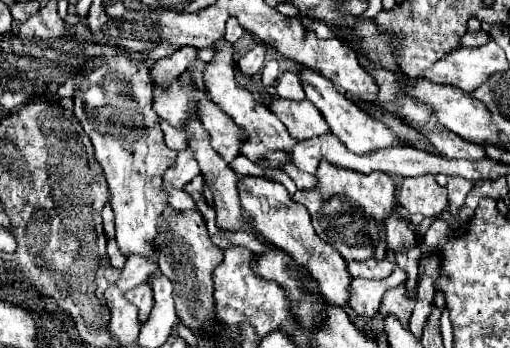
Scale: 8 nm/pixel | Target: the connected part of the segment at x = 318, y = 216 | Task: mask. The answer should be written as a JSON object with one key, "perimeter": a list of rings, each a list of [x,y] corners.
{"perimeter":[[[327,160],[319,162],[315,178],[315,188],[297,190],[291,198],[307,208],[317,236],[327,240],[327,244],[331,244],[347,260],[367,260],[373,256],[377,244],[377,220],[387,218],[397,206],[393,178],[383,172],[361,174],[335,166]]]}

